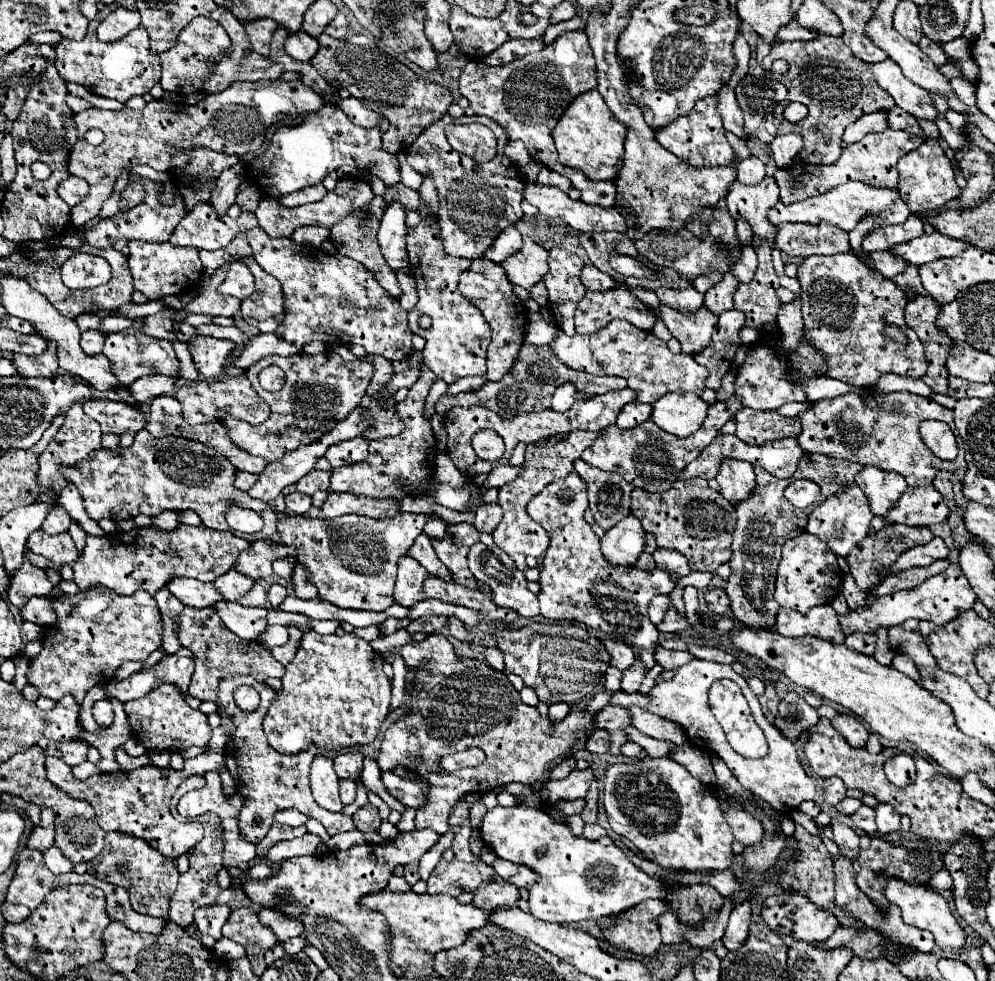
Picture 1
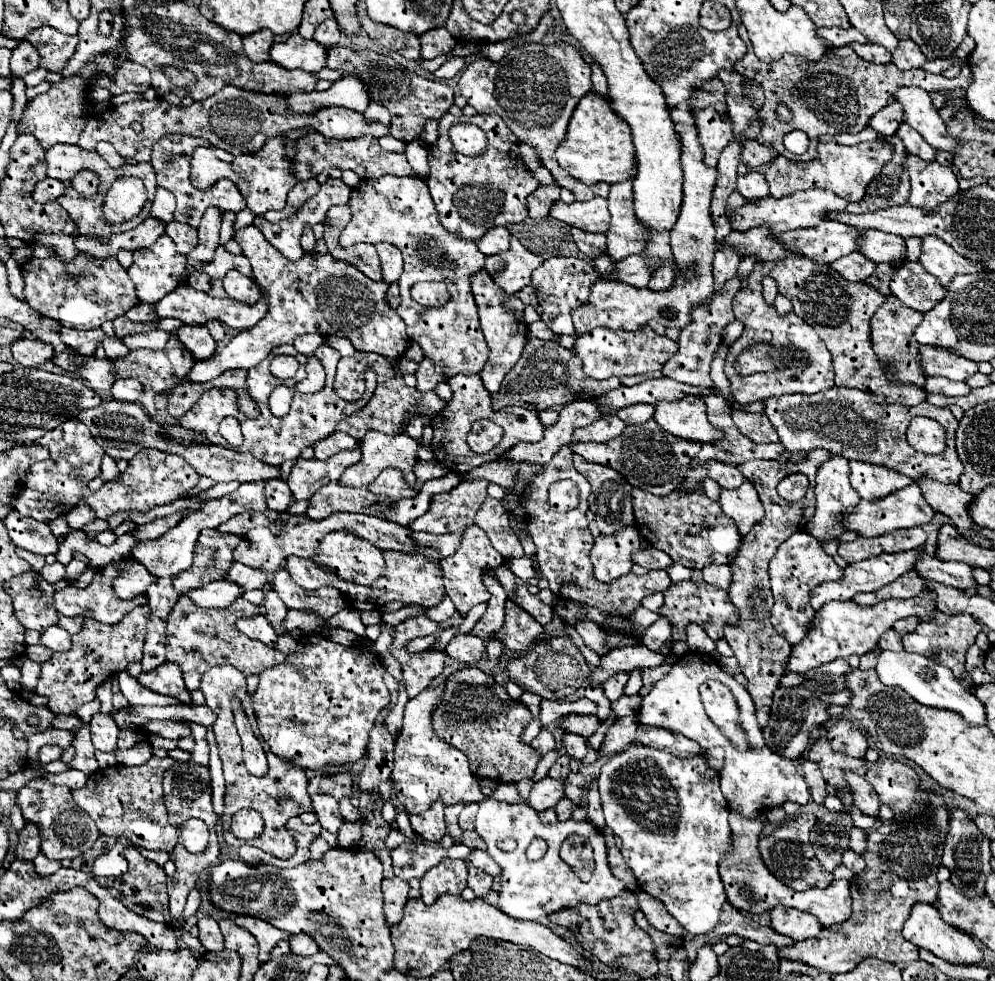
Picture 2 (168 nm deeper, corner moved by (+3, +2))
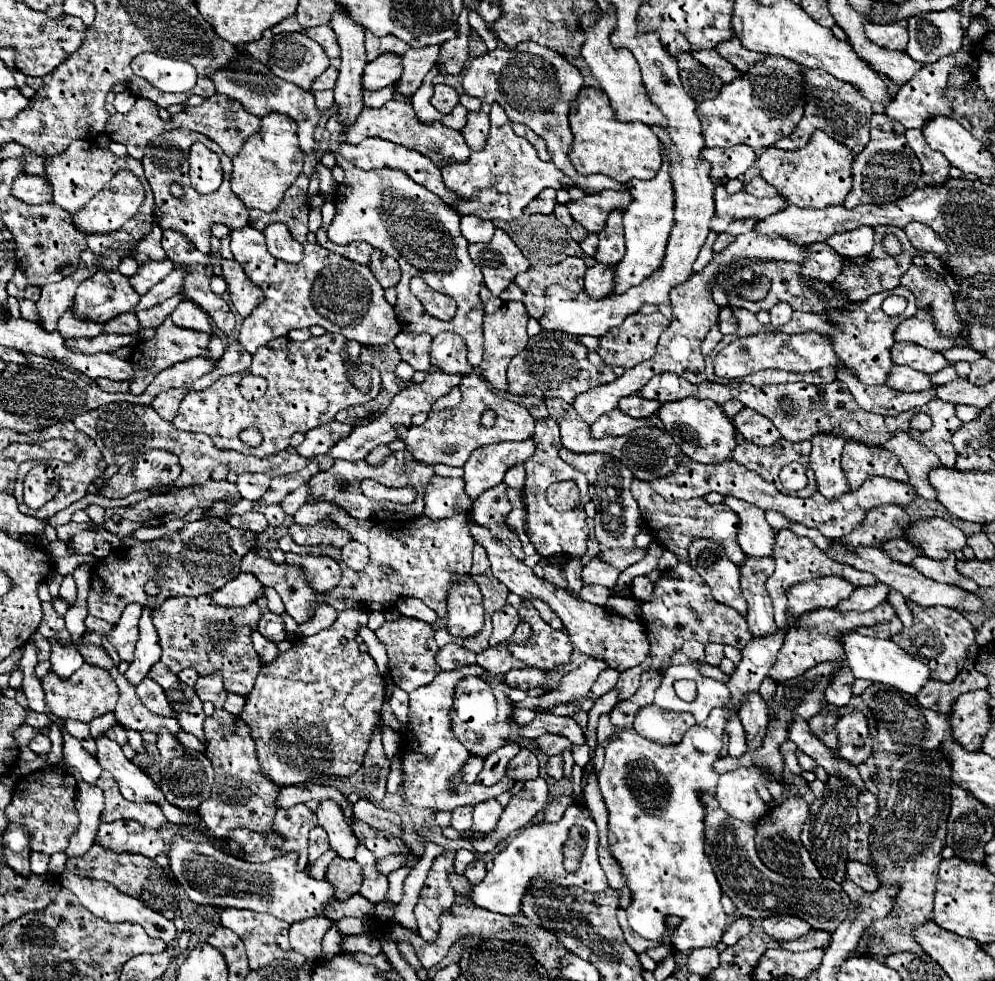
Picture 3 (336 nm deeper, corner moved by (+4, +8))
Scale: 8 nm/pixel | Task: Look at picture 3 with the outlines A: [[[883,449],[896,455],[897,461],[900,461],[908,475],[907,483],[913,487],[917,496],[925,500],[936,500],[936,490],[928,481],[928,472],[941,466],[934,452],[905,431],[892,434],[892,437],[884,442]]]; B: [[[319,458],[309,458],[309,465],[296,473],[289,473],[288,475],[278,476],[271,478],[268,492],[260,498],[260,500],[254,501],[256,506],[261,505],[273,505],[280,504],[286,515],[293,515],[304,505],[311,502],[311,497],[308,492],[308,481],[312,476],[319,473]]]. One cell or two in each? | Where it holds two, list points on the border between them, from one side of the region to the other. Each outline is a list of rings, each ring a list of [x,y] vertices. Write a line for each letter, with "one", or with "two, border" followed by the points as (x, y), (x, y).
A: one
B: two, border (306, 487), (294, 488), (280, 503)

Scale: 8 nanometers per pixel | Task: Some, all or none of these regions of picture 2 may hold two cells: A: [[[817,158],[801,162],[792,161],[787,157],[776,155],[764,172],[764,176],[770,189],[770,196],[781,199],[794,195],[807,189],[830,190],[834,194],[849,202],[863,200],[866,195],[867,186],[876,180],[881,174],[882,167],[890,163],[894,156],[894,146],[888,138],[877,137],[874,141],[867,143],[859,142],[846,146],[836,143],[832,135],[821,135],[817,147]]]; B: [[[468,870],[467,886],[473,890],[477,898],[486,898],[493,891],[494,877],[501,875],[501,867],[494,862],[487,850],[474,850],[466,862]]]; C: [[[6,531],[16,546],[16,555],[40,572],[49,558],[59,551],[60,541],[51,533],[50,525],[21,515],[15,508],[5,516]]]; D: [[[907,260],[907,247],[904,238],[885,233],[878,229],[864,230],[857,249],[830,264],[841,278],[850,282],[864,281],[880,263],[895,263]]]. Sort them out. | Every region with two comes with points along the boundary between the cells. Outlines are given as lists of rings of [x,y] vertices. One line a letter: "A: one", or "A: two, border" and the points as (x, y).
A: one
B: two, border (467, 861), (480, 868), (493, 877)
C: two, border (16, 548), (24, 548), (47, 559)
D: two, border (856, 250), (859, 250), (866, 257), (878, 263)

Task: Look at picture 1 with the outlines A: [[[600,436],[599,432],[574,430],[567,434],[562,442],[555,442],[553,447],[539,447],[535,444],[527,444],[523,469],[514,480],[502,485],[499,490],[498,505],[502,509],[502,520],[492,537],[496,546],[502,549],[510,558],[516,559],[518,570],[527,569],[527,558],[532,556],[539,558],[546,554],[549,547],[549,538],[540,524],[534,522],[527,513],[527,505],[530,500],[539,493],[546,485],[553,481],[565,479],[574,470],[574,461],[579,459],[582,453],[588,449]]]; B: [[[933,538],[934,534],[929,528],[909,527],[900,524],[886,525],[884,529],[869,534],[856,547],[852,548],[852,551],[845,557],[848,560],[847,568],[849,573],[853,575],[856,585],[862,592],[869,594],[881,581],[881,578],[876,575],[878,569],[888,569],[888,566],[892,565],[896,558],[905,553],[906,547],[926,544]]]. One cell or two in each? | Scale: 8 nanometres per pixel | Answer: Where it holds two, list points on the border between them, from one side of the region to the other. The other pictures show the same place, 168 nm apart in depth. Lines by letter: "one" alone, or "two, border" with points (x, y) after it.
A: one
B: one

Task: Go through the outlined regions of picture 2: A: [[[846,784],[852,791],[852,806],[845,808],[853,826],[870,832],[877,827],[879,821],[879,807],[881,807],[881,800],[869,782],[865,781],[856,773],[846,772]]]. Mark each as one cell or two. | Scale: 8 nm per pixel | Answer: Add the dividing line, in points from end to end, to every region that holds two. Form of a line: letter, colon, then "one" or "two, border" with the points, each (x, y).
A: two, border (852, 806), (856, 806), (877, 822)

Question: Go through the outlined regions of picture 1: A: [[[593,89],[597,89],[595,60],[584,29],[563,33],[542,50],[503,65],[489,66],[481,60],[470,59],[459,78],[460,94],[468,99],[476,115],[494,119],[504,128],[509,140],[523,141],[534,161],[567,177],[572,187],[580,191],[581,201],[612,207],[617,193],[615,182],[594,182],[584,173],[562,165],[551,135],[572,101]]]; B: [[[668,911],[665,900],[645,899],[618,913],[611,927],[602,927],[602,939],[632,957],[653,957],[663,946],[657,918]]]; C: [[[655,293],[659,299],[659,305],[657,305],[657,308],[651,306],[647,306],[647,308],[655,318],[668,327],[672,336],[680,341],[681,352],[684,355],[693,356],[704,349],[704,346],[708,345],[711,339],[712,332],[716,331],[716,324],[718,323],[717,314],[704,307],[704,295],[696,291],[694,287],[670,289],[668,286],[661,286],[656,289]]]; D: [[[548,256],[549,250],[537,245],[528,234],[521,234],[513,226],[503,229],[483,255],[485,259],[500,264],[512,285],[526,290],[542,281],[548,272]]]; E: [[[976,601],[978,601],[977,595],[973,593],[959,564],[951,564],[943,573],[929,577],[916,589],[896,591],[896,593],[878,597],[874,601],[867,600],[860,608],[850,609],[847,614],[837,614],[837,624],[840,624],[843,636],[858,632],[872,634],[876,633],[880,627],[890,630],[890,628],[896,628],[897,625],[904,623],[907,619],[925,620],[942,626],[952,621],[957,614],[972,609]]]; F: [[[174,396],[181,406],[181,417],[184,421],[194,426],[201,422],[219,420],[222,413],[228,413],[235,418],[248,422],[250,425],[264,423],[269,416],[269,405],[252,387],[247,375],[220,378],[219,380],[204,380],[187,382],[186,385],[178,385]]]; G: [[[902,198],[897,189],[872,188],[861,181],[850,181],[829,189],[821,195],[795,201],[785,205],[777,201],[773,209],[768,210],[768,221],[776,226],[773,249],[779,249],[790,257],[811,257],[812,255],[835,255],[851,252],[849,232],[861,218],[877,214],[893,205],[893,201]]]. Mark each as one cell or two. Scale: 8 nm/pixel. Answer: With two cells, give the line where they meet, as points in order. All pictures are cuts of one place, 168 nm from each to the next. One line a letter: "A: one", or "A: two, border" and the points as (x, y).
A: one
B: one
C: two, border (659, 303), (661, 302), (673, 308), (687, 311), (693, 311), (703, 304)
D: two, border (524, 234), (521, 237), (521, 245), (518, 250), (498, 263)
E: one
F: one
G: two, border (776, 226), (786, 222), (815, 225), (824, 222), (833, 224), (848, 232)

